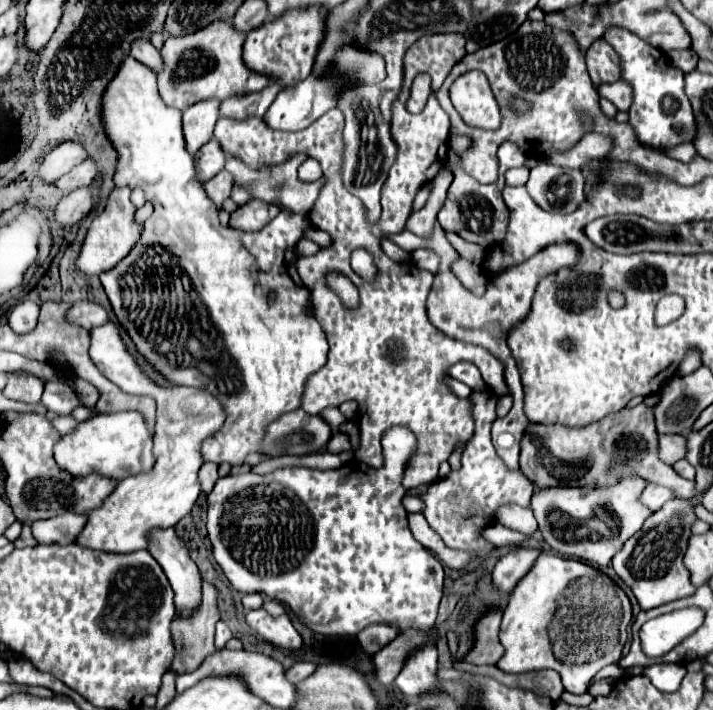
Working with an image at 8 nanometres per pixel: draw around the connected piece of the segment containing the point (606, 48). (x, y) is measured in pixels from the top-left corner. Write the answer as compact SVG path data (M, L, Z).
M604 37L596 39L594 45L588 47L586 65L591 81L596 87L621 79L620 58L613 47L604 41Z

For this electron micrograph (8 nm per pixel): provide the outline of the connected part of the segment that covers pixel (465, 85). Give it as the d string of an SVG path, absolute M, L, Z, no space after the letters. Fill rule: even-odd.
M470 71L460 75L450 87L450 99L454 109L470 127L488 131L500 127L500 107L482 71Z

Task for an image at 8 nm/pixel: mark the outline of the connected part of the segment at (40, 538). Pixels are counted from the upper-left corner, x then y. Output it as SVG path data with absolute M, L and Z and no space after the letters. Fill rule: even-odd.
M66 511L64 515L44 519L44 521L34 521L32 527L32 537L38 541L38 545L68 545L74 543L78 533L82 531L86 523L86 515L76 515L72 511Z

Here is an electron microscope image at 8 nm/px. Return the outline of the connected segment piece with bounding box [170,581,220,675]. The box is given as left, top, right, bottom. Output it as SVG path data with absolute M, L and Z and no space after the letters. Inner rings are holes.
M202 583L202 603L200 609L190 619L176 617L172 621L172 633L176 641L176 657L172 661L172 671L184 675L194 671L204 657L216 651L214 647L214 625L220 613L216 607L216 589L212 583Z

